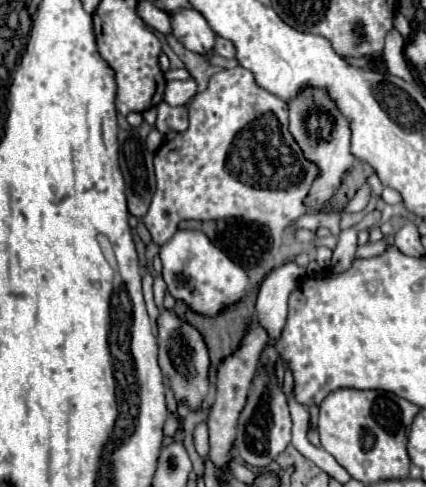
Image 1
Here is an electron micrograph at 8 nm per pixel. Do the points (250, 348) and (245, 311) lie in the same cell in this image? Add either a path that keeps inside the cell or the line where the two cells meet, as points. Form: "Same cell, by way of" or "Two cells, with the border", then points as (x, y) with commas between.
Two cells, with the border (225, 360), (233, 355), (241, 346), (243, 337), (245, 337), (246, 332), (249, 330), (250, 324), (255, 321)

